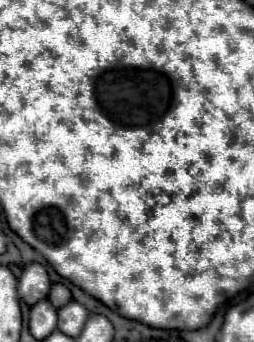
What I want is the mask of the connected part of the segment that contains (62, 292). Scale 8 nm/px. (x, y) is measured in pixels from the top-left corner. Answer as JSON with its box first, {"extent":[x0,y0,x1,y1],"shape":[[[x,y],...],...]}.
{"extent":[48,283,70,309],"shape":[[[56,283],[56,285],[52,285],[50,287],[50,295],[48,295],[48,301],[58,309],[58,307],[62,307],[62,305],[66,305],[68,301],[70,301],[70,291],[68,291],[68,287],[64,287],[62,283]]]}

